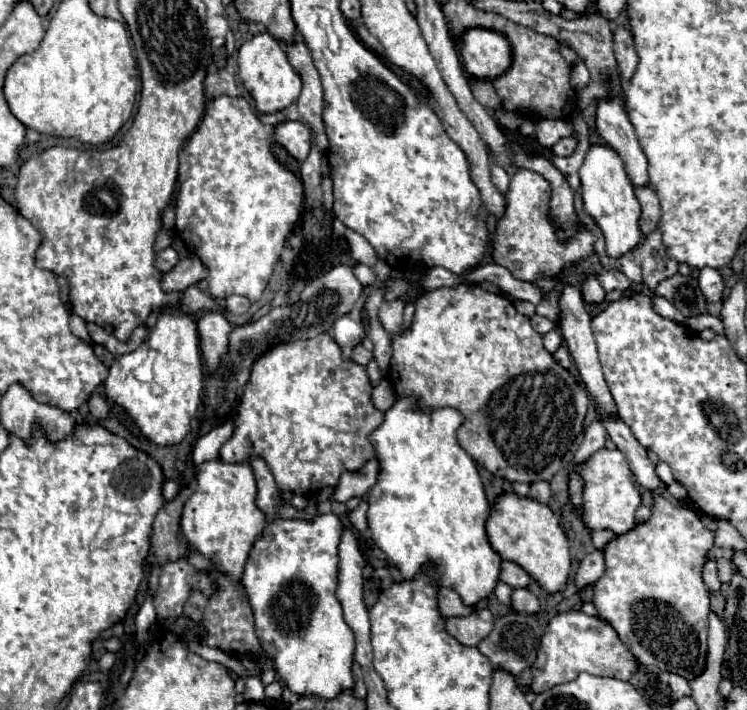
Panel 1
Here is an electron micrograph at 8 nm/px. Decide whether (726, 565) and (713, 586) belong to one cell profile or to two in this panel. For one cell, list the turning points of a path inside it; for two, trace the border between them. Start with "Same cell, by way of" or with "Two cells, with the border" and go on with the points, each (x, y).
Two cells, with the border (715, 559), (718, 578), (720, 579), (720, 582), (722, 582), (724, 587)

